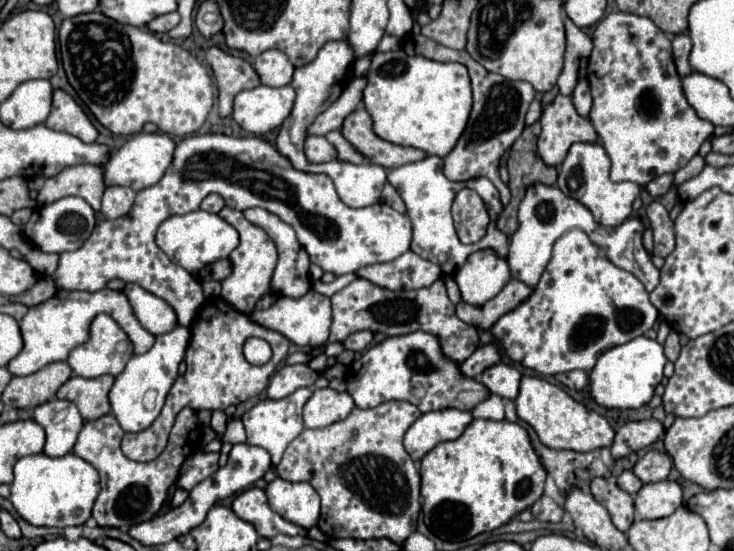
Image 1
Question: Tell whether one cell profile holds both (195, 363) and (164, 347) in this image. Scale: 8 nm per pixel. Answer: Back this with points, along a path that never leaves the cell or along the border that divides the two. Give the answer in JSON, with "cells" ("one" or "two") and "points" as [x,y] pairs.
{"cells":"two","points":[[183,360],[185,358],[185,353],[190,341],[190,327]]}

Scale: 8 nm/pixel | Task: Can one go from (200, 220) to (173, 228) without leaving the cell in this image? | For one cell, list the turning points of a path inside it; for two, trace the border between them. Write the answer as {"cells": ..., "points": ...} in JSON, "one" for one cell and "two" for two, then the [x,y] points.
{"cells":"one","points":[[182,235]]}

